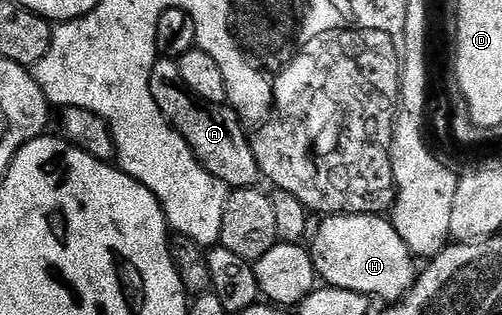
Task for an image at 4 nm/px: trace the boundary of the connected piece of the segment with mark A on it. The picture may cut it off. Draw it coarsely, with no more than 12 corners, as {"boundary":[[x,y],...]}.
{"boundary":[[158,56],[149,95],[193,157],[230,190],[262,180],[228,104],[199,99]]}

